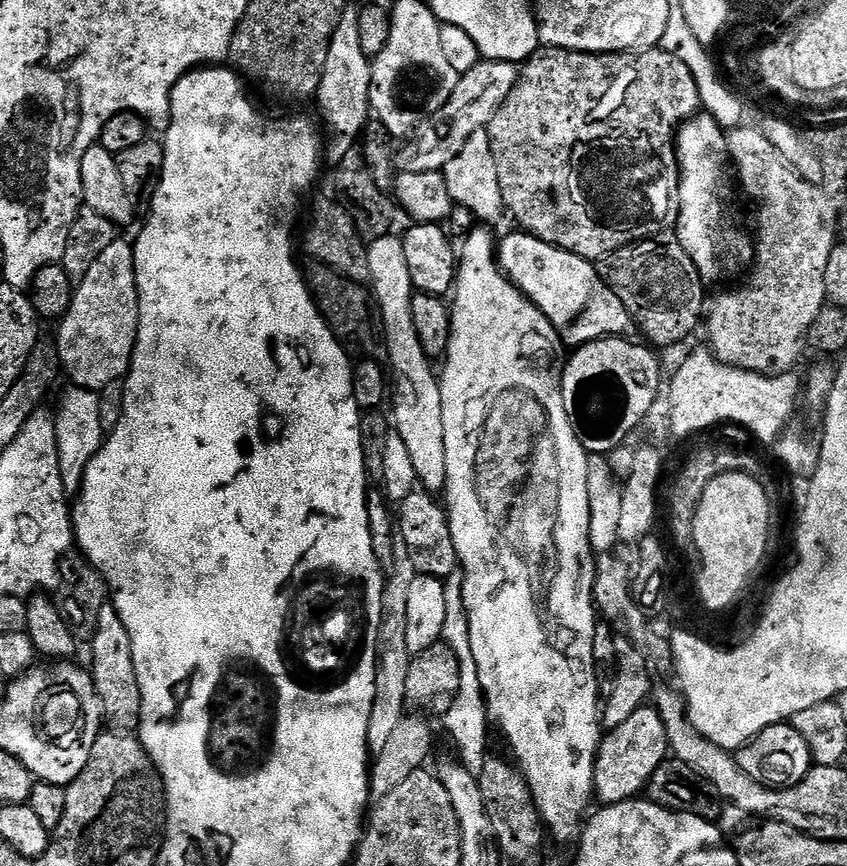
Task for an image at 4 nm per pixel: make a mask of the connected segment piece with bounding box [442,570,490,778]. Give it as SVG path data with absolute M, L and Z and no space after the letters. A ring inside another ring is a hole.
M457 570L450 573L444 580L446 590L446 626L442 640L448 644L453 654L457 656L461 668L461 684L457 696L453 700L448 712L443 713L444 728L450 739L454 740L458 748L458 760L463 767L475 778L484 768L488 755L488 732L490 721L488 707L484 705L484 691L478 682L478 670L474 662L474 654L470 650L470 630L468 629L468 611L464 605L464 573Z

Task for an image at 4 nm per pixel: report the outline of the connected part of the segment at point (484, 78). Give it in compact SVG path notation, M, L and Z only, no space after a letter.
M485 60L475 64L469 72L463 73L454 86L454 94L450 94L450 102L438 110L438 114L431 116L426 123L420 125L418 131L407 141L404 149L398 152L398 168L400 172L438 172L448 165L450 158L462 150L462 146L470 138L470 134L487 129L488 123L494 118L494 114L500 109L500 104L506 102L510 90L516 84L518 68L515 63L507 60Z

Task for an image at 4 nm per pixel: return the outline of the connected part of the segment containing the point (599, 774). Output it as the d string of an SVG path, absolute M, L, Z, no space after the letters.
M645 706L630 714L622 726L611 729L600 741L594 766L595 799L607 806L639 797L647 789L654 770L658 770L669 752L666 726L659 710L654 706Z

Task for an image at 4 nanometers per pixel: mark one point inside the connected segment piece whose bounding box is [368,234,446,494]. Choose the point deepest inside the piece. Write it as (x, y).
(414, 390)

